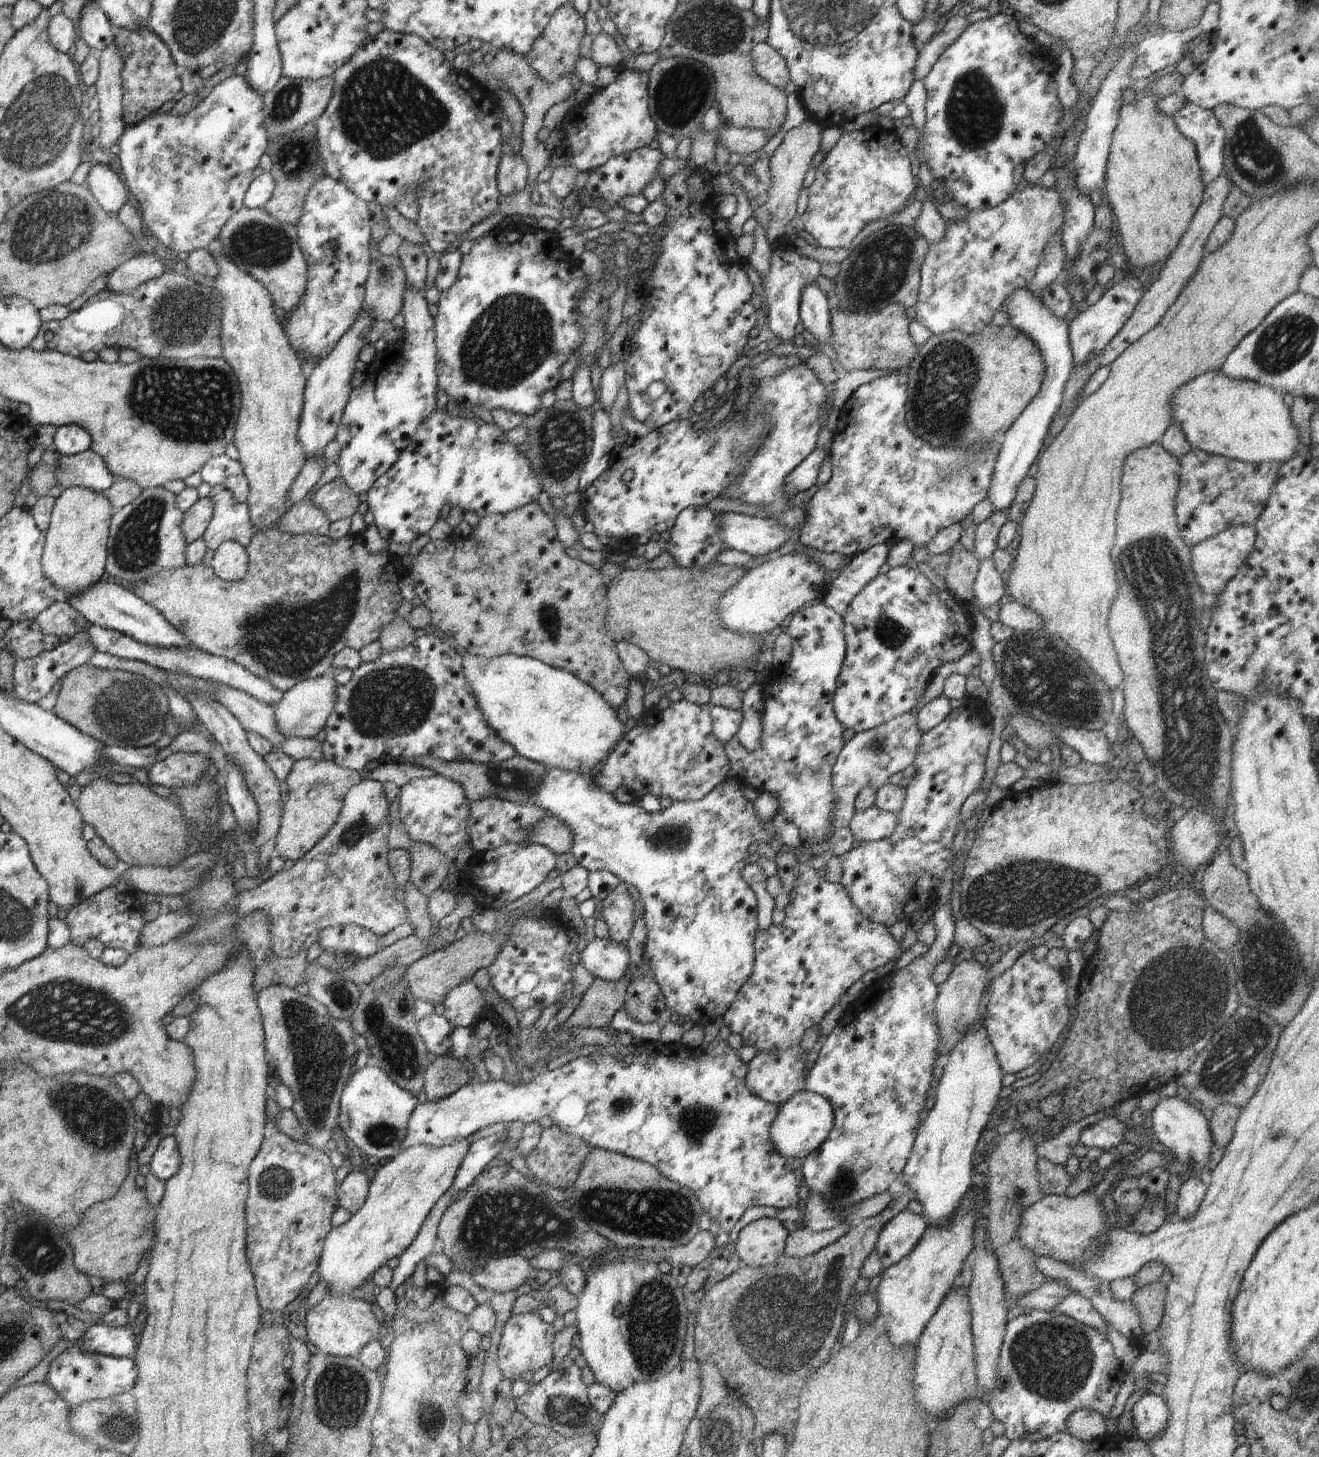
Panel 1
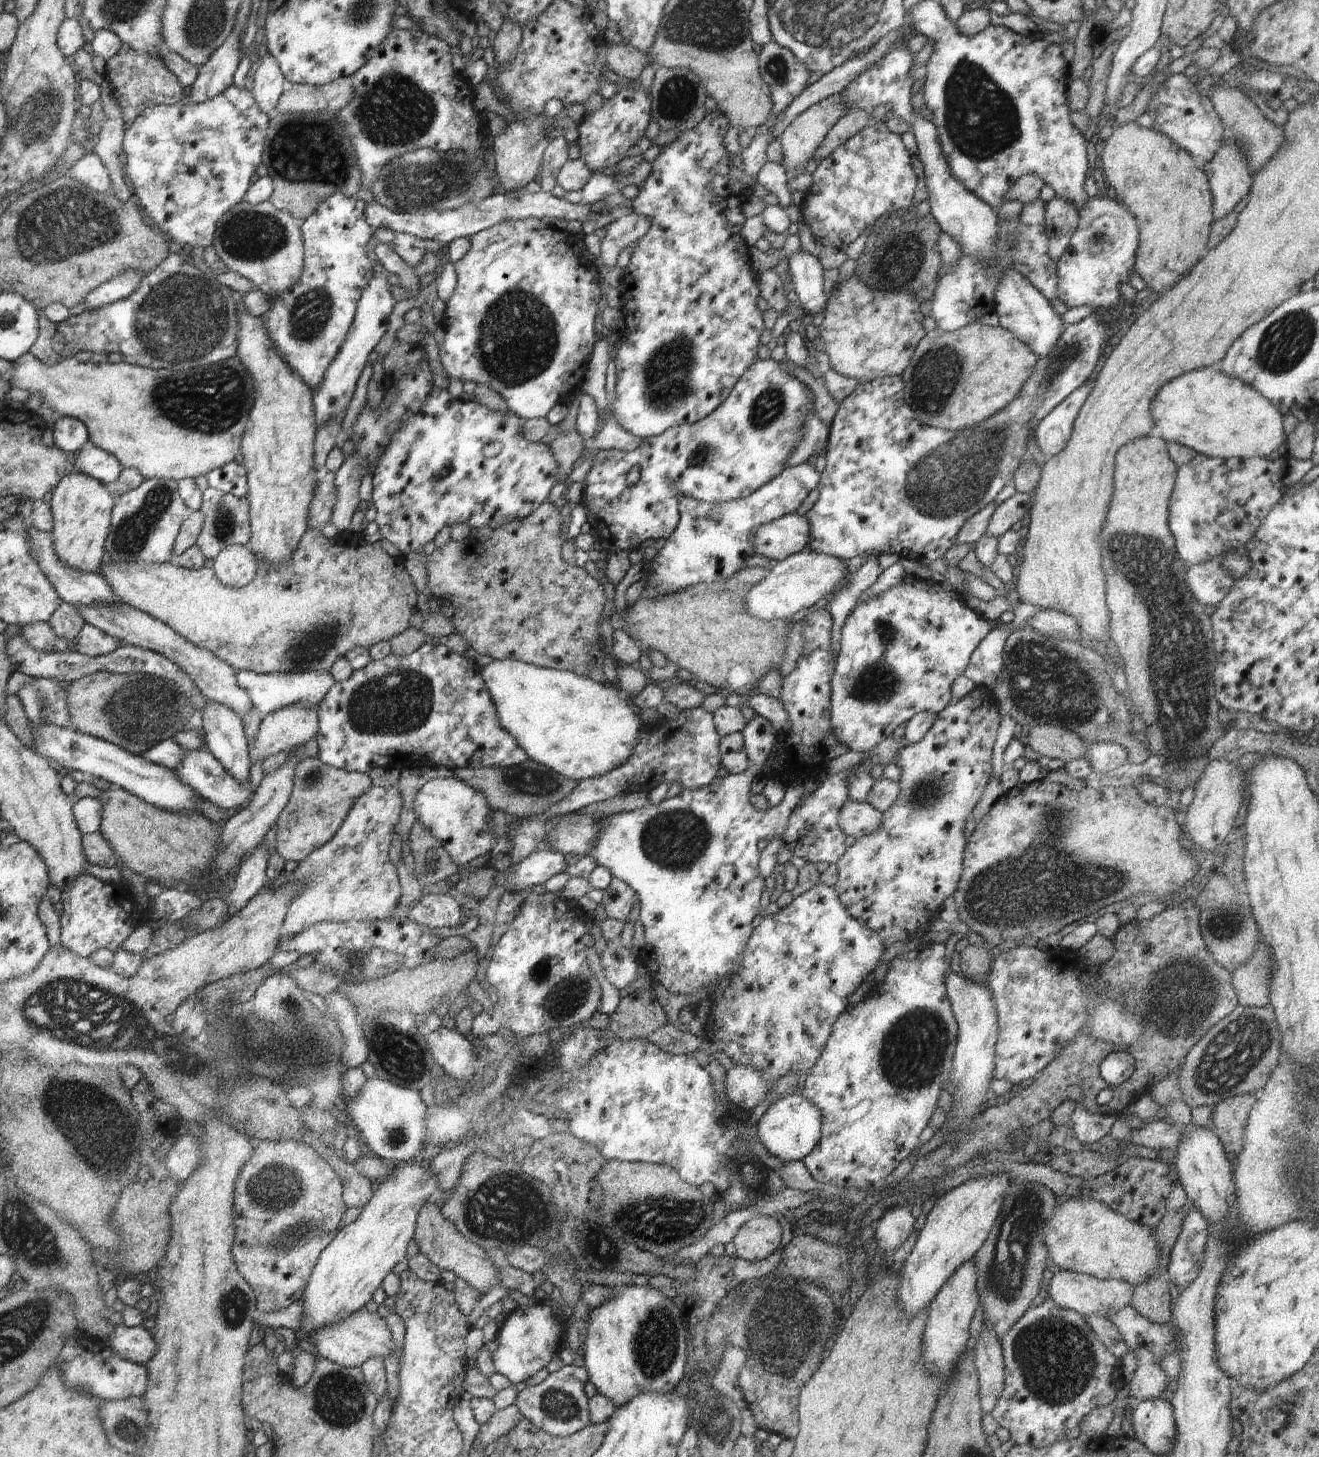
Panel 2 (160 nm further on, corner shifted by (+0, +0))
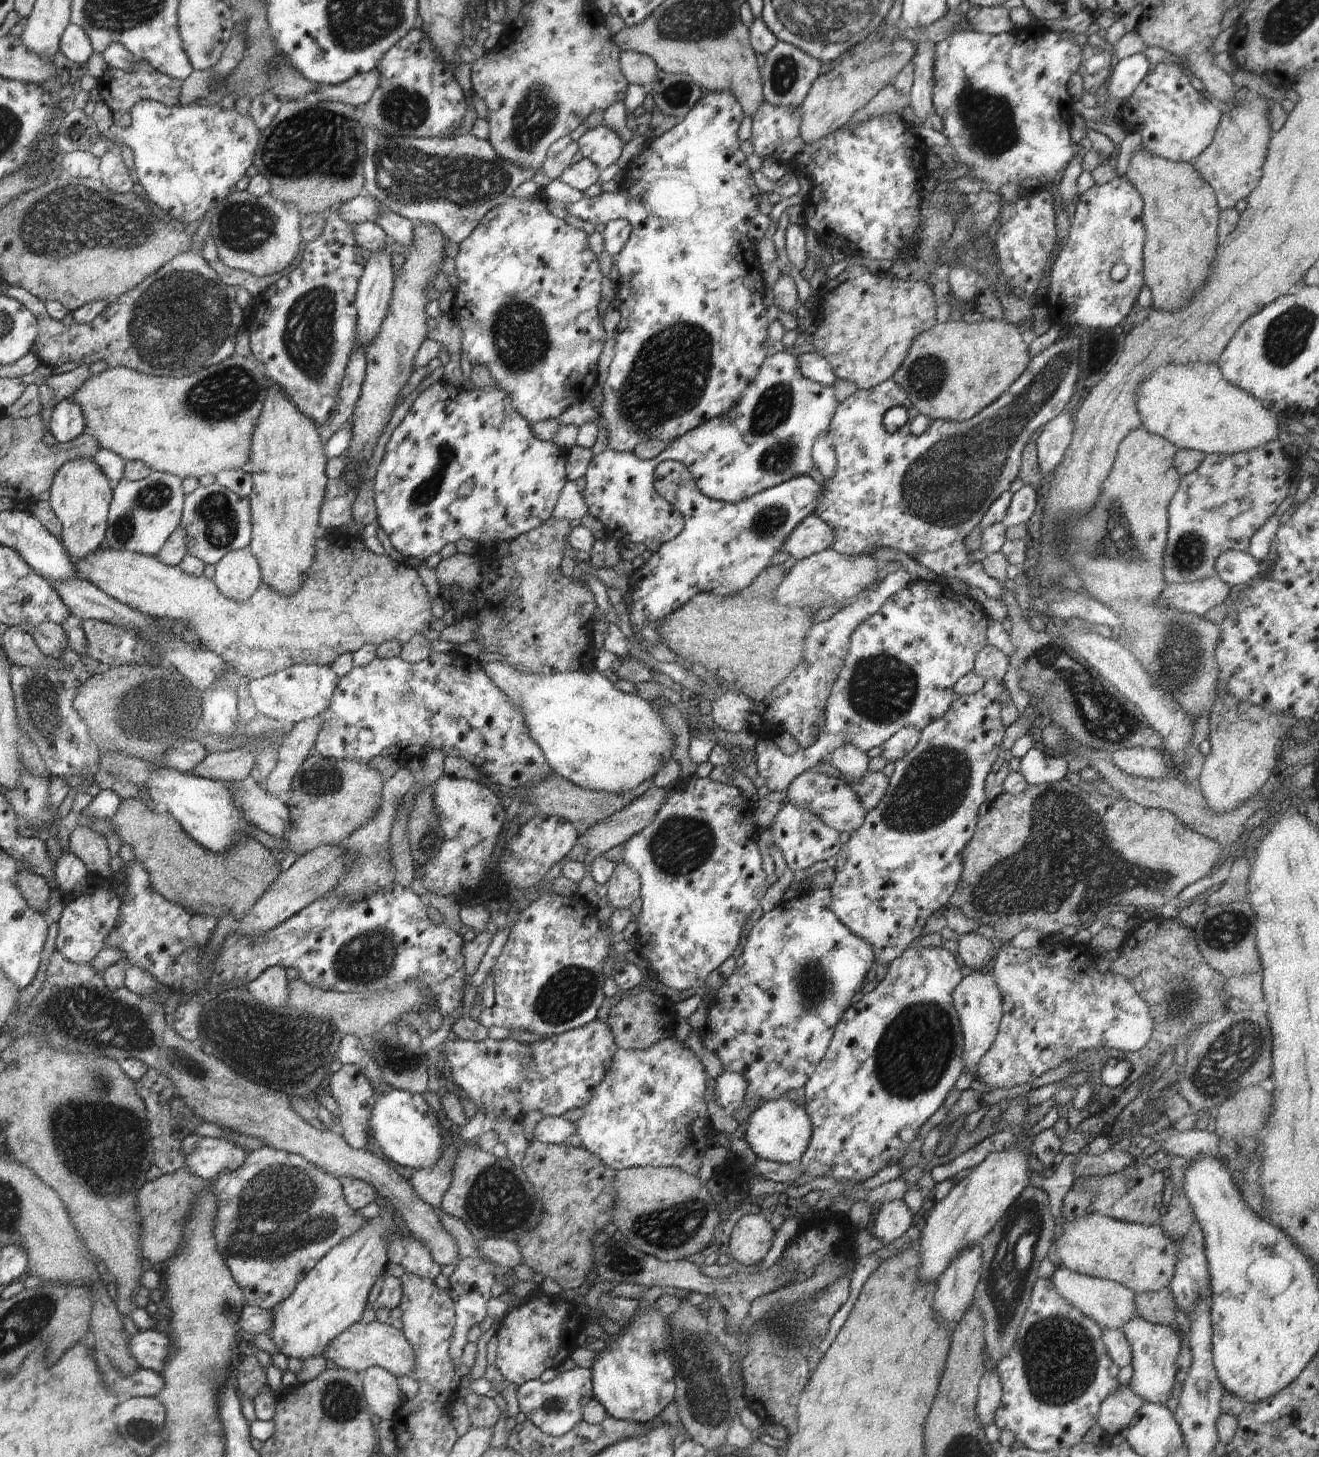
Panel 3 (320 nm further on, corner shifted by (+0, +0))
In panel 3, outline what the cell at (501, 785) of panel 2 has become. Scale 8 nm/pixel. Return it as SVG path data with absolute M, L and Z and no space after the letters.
M552 772L538 786L529 787L528 789L519 788L517 792L520 797L526 798L524 800L526 803L534 804L539 814L544 814L547 817L557 816L573 824L581 837L586 834L586 831L591 826L606 820L616 811L621 811L652 786L653 779L650 779L645 780L640 786L625 793L616 794L607 793L606 791L591 791L580 788L569 780L562 778L556 772Z

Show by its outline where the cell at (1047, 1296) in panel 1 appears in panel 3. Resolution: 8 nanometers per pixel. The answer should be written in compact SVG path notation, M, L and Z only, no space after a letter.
M1057 1266L1051 1281L1062 1298L1104 1329L1121 1330L1127 1322L1130 1322L1130 1319L1136 1316L1135 1294L1120 1283L1083 1275L1064 1266Z

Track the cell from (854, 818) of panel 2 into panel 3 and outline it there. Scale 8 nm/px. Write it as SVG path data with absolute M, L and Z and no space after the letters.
M812 769L800 773L789 784L786 801L815 814L824 824L839 833L858 830L867 813L858 795L844 778L835 773L819 773Z

